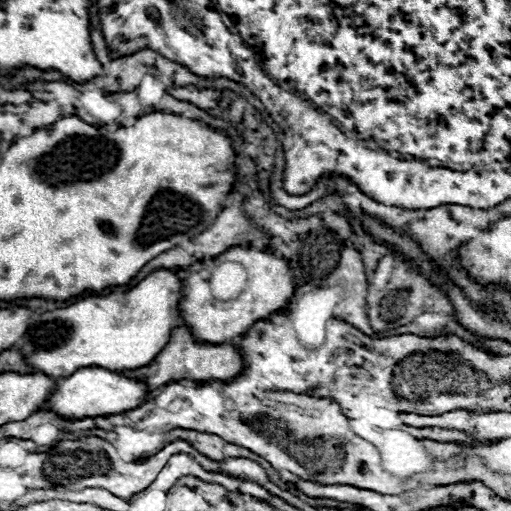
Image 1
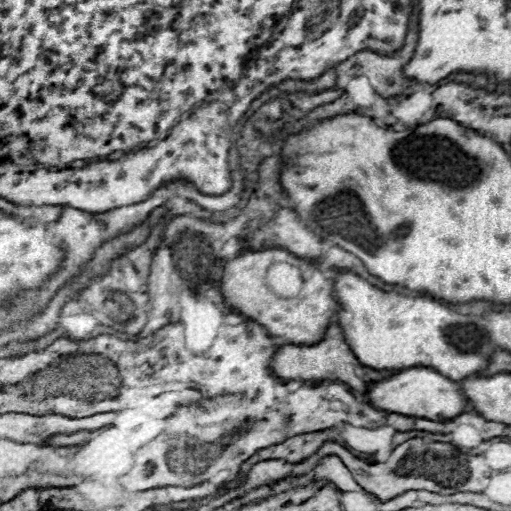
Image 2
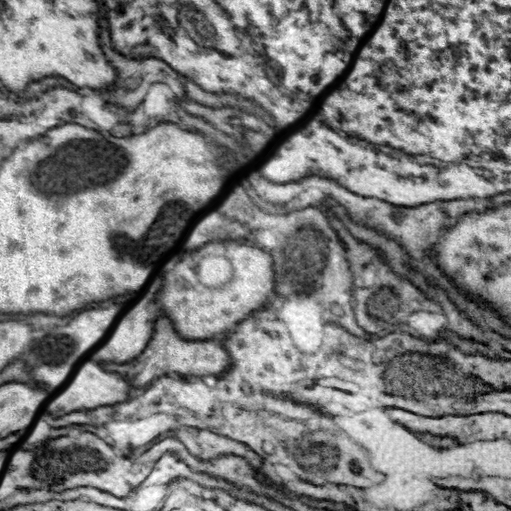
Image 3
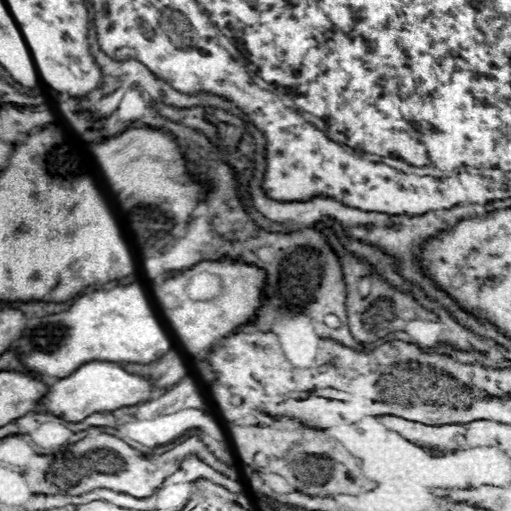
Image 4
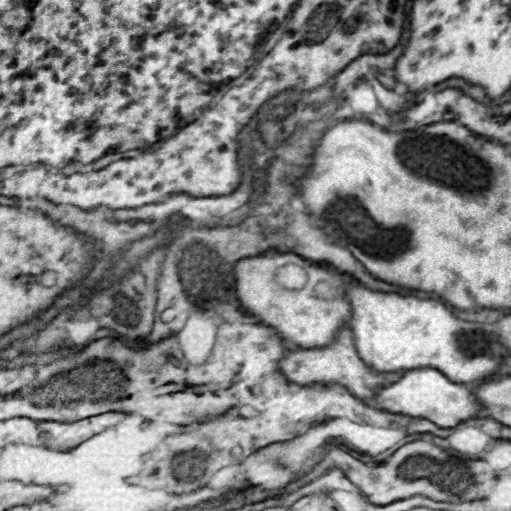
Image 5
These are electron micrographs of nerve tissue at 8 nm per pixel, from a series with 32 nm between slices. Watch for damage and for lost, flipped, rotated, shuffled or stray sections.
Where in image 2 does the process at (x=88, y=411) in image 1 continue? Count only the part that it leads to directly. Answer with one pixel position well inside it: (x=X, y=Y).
(x=422, y=393)

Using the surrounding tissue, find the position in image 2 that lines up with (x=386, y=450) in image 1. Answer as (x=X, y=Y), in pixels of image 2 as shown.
(x=124, y=450)

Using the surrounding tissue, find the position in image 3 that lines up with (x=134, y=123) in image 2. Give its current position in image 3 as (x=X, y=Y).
(x=365, y=114)

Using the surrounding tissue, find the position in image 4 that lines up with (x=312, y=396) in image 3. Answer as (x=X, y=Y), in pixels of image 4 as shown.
(x=306, y=406)

